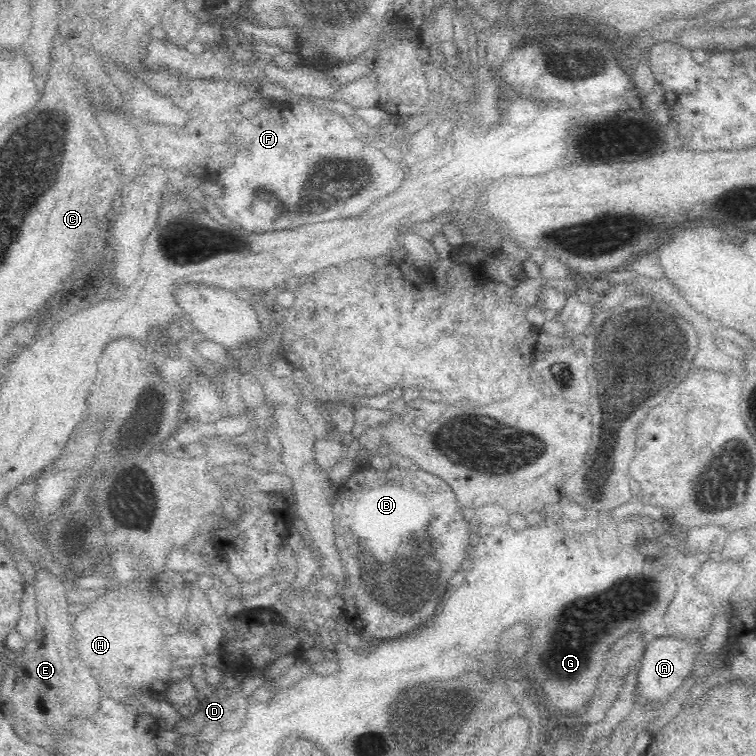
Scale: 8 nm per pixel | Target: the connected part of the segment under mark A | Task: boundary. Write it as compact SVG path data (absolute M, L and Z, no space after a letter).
M656 638L652 640L641 656L638 666L638 685L636 686L637 701L646 703L670 700L682 686L684 680L695 671L694 662L702 652L702 644L692 644L690 640L676 640L676 638Z

